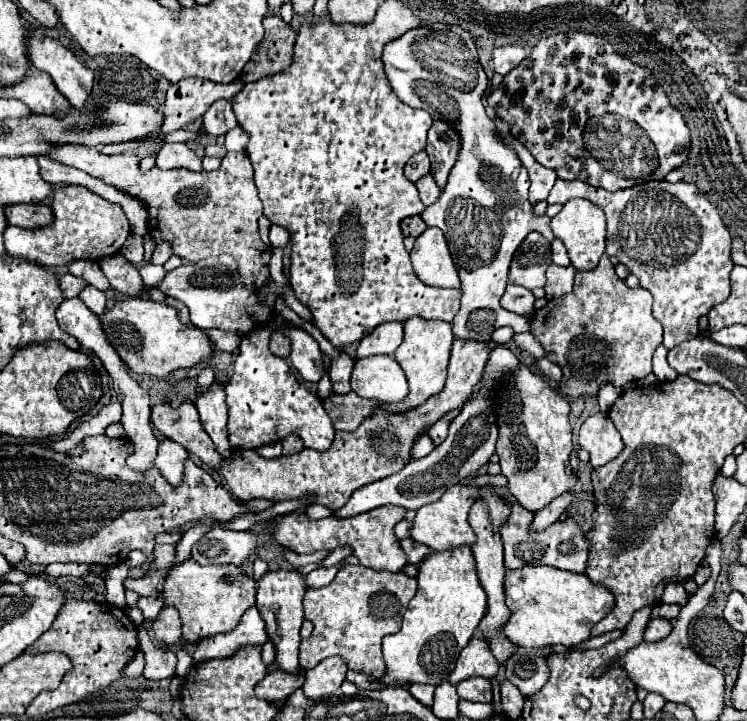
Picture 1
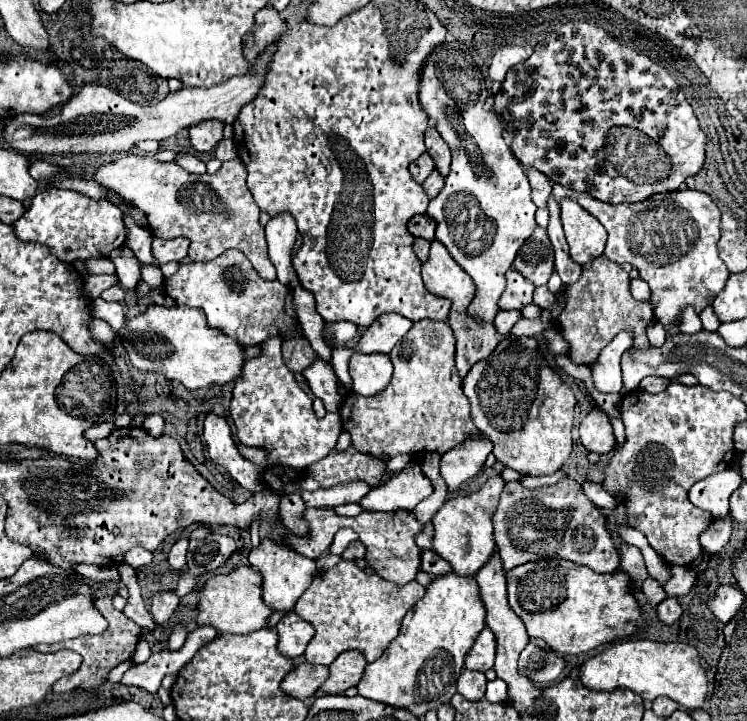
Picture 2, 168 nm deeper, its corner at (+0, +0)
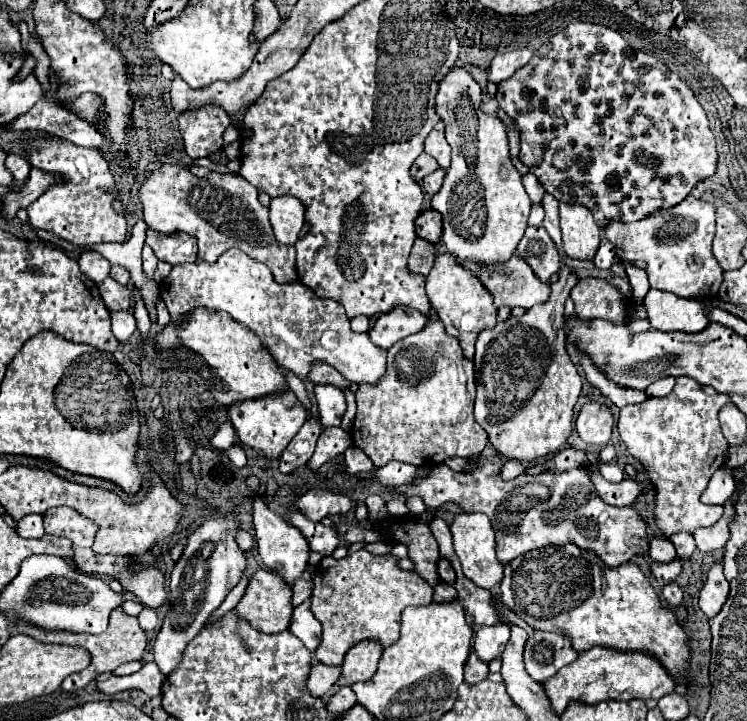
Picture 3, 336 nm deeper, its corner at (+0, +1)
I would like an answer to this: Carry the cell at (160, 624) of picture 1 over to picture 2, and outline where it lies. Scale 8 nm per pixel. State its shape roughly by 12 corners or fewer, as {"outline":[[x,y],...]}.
{"outline":[[172,591],[156,593],[150,607],[154,623],[166,625],[178,607]]}

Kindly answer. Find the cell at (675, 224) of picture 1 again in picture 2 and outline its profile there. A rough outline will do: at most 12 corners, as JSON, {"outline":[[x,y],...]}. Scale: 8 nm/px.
{"outline":[[554,185],[608,231],[604,255],[650,285],[680,333],[730,273],[720,209],[684,187],[630,205]]}

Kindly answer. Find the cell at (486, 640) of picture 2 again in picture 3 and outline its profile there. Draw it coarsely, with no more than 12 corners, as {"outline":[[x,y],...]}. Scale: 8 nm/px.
{"outline":[[510,624],[480,626],[474,634],[474,650],[490,662],[504,652]]}

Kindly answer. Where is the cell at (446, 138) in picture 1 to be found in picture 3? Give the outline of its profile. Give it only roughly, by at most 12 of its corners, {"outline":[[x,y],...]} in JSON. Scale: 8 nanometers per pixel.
{"outline":[[432,130],[424,152],[434,156],[446,170],[450,166],[450,146],[444,132]]}

